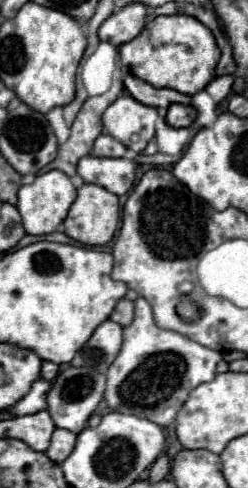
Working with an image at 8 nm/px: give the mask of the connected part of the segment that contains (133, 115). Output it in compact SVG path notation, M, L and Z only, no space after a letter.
M121 95L103 113L103 125L109 135L125 147L141 153L155 135L157 109L141 105L131 95Z

